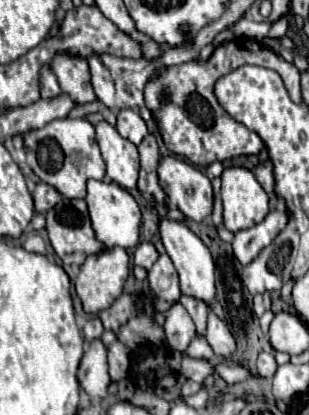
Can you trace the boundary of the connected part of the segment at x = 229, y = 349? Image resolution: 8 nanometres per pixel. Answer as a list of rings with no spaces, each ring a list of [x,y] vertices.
[[[211,310],[209,312],[209,322],[207,322],[207,334],[205,334],[209,346],[213,348],[213,352],[221,358],[231,358],[235,354],[235,338],[231,334],[231,330],[225,326],[225,322]]]

